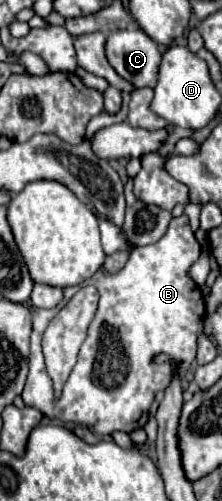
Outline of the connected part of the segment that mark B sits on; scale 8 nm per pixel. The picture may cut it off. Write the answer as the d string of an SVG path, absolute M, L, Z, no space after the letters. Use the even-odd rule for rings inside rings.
M180 215L172 219L166 235L162 235L158 243L132 249L124 269L118 273L104 273L98 269L82 283L98 289L98 311L88 327L72 375L58 399L54 397L52 379L44 367L40 341L50 319L54 319L80 287L64 289L64 303L54 309L34 309L30 371L22 391L24 403L50 419L86 425L98 435L110 435L114 431L132 433L134 429L144 427L156 391L166 389L172 379L172 365L156 363L154 357L166 353L174 361L180 361L184 369L188 369L196 357L196 339L202 333L206 305L202 289L188 277L188 267L198 257L200 243L190 229L188 217Z

